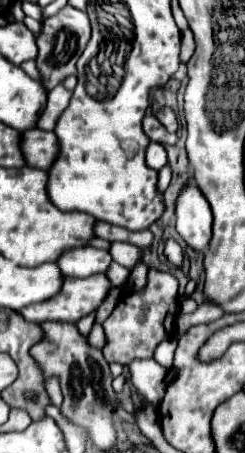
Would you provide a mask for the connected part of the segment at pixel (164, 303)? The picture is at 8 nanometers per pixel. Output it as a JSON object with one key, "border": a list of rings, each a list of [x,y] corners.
{"border":[[[148,268],[146,286],[118,302],[104,322],[106,345],[102,352],[107,362],[128,366],[134,358],[152,358],[156,346],[174,330],[172,310],[178,310],[178,280],[170,272]]]}

